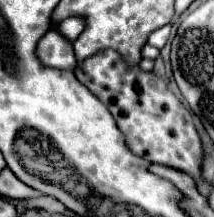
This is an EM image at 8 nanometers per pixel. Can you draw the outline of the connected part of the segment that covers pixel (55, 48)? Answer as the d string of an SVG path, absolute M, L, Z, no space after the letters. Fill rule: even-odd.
M49 29L41 37L41 41L37 43L35 55L45 67L75 71L75 65L77 65L73 55L73 45L67 39L63 39L55 29Z

